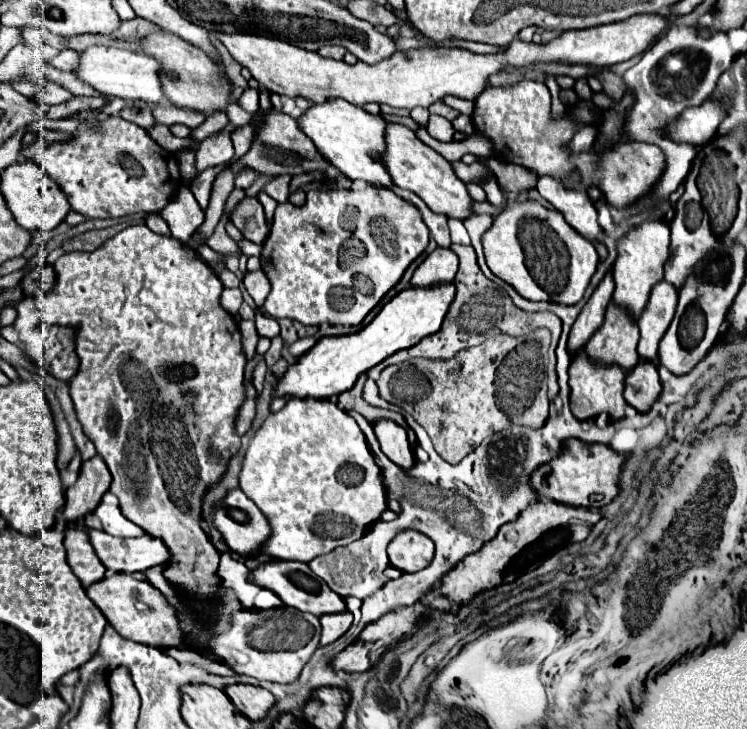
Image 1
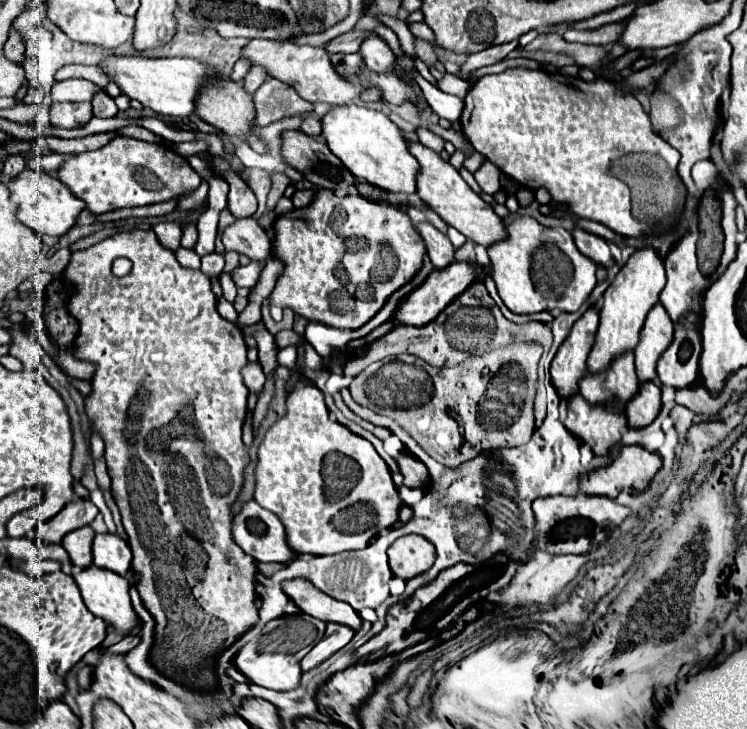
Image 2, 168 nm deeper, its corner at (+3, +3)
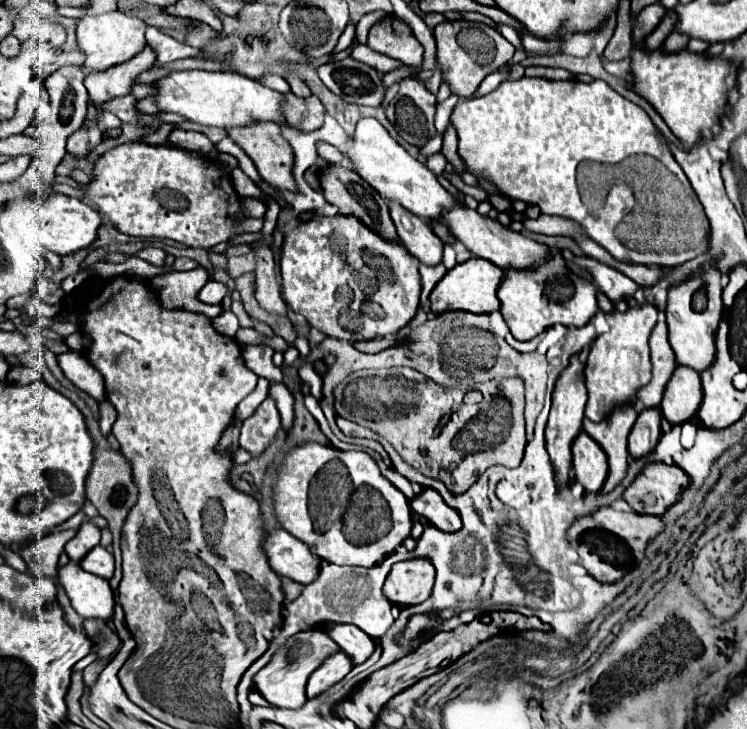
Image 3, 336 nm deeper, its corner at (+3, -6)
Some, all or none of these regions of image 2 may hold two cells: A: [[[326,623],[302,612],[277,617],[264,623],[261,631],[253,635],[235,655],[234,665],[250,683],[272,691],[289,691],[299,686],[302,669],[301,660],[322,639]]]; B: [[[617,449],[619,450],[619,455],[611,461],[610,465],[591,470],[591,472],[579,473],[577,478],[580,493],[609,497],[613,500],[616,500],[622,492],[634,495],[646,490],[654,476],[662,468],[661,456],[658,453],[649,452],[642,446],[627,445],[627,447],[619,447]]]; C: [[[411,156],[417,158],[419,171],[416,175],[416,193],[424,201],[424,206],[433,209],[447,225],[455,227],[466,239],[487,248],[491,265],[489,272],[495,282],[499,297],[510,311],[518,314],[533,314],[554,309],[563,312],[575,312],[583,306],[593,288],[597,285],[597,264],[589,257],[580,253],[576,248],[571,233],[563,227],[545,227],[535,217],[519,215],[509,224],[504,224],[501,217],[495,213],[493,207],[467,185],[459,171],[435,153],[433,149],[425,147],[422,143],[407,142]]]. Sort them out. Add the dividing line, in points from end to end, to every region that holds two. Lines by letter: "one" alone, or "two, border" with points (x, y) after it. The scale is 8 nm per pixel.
A: one
B: one
C: two, border (505, 224), (505, 235), (486, 247)

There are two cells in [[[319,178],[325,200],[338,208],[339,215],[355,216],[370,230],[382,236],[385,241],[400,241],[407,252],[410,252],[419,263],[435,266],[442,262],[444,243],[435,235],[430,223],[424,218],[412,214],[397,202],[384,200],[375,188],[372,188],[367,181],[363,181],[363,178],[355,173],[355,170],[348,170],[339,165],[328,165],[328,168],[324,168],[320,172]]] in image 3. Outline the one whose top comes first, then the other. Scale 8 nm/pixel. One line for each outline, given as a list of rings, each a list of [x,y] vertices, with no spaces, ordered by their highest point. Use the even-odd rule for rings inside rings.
[[[328,165],[320,172],[320,184],[322,187],[322,194],[329,204],[338,208],[338,214],[342,216],[355,216],[360,222],[366,224],[370,230],[378,233],[385,241],[400,241],[396,232],[396,227],[389,213],[388,201],[377,193],[375,188],[368,185],[367,181],[359,177],[355,170],[348,170],[337,165]]]
[[[388,201],[388,207],[400,243],[407,252],[419,263],[429,266],[441,263],[444,243],[435,235],[430,223],[395,201]]]

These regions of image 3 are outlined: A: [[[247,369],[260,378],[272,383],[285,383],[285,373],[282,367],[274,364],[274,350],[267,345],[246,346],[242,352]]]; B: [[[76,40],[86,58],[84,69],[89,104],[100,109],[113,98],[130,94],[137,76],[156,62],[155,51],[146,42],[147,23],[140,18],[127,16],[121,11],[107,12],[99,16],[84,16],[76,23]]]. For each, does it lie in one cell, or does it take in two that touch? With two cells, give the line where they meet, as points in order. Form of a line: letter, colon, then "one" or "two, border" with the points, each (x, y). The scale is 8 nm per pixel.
A: one
B: two, border (148, 45), (125, 61), (102, 71), (86, 73)

